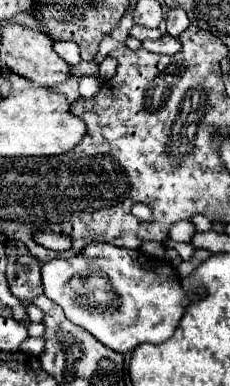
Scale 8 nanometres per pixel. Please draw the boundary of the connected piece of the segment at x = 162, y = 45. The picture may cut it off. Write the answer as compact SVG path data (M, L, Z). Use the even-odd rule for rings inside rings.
M165 34L165 36L161 36L159 40L147 40L147 42L143 42L143 48L145 50L149 50L149 52L153 52L153 54L177 54L179 50L181 50L181 42L179 42L179 38L173 38L173 36L169 36L169 34Z

